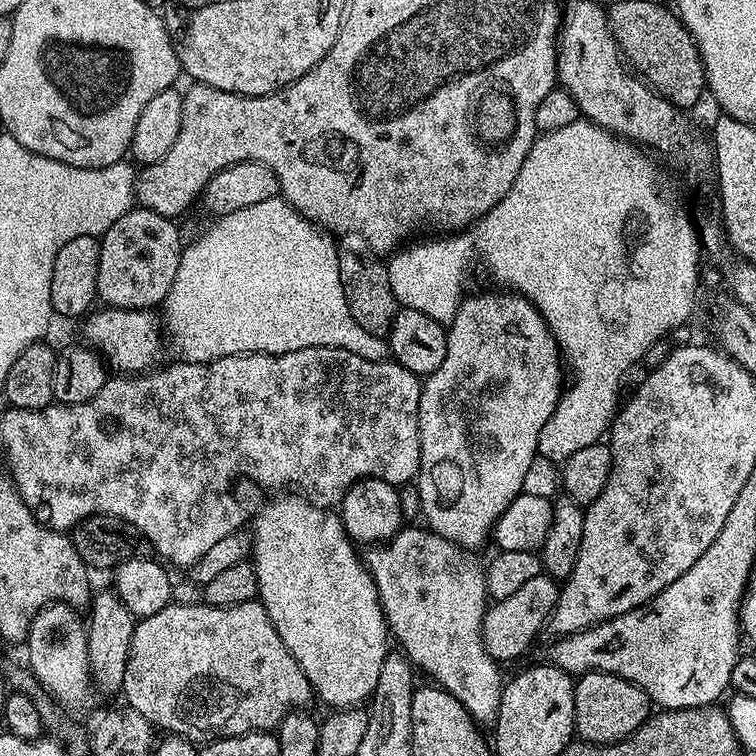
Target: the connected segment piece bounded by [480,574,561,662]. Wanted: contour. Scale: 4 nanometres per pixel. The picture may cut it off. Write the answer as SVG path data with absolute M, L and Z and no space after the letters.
M541 574L530 578L530 582L525 582L515 594L510 594L510 598L497 600L489 607L484 614L480 637L493 660L516 660L535 642L536 635L545 631L560 590L561 585L553 577Z

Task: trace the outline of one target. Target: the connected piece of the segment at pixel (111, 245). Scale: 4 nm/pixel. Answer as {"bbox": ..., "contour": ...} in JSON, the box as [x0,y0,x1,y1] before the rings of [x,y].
{"bbox":[97,206,182,310],"contour":[[[134,206],[110,230],[99,237],[100,257],[98,258],[98,286],[97,297],[107,307],[125,308],[126,310],[149,310],[163,305],[165,298],[170,294],[170,286],[174,286],[174,274],[178,274],[178,262],[182,251],[182,239],[180,232],[176,229],[175,219],[158,214],[149,208]]]}

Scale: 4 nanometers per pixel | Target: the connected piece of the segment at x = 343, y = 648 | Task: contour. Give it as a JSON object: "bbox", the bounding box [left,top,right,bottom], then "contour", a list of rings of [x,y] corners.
{"bbox":[250,494,390,710],"contour":[[[284,494],[281,500],[272,500],[261,503],[258,511],[250,521],[250,563],[256,572],[256,595],[261,606],[266,610],[274,630],[278,630],[278,638],[290,650],[290,654],[298,662],[302,674],[310,682],[313,693],[324,704],[329,704],[332,710],[352,710],[371,697],[372,691],[378,686],[378,674],[382,670],[382,662],[388,657],[390,651],[390,633],[388,622],[384,618],[384,611],[378,598],[378,590],[374,586],[372,576],[368,572],[368,565],[358,553],[357,545],[349,540],[344,532],[344,524],[340,521],[339,515],[327,507],[321,506],[311,499],[300,494]]]}

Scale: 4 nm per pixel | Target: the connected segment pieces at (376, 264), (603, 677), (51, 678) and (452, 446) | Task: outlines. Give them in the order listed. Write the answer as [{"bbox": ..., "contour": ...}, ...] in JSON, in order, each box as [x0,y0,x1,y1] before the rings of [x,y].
[{"bbox":[336,234,398,338],"contour":[[[351,234],[339,237],[336,253],[338,274],[342,274],[342,290],[346,290],[346,306],[350,306],[354,322],[358,322],[362,330],[370,330],[370,334],[381,338],[387,337],[398,311],[394,290],[390,290],[387,263],[373,252],[372,247],[362,237]]]},{"bbox":[574,672,650,744],"contour":[[[586,672],[575,681],[574,714],[576,715],[575,735],[581,740],[589,740],[591,744],[613,744],[626,738],[638,726],[642,726],[650,715],[648,695],[630,680],[623,680],[609,672]]]},{"bbox":[27,604,92,712],"contour":[[[48,604],[34,618],[28,631],[27,667],[49,696],[58,701],[61,709],[80,712],[88,704],[88,690],[92,688],[88,665],[88,629],[86,620],[70,604]]]},{"bbox":[414,290,566,550],"contour":[[[511,290],[496,291],[500,292],[480,292],[477,296],[468,294],[461,299],[460,309],[456,311],[452,323],[446,328],[448,333],[446,358],[442,358],[442,366],[438,366],[438,370],[423,377],[418,402],[420,471],[416,473],[414,485],[420,492],[422,520],[431,531],[438,533],[442,538],[453,540],[465,550],[480,550],[484,543],[489,543],[490,533],[496,526],[497,518],[506,510],[506,506],[510,506],[510,502],[514,502],[514,498],[518,498],[523,492],[526,470],[530,470],[530,462],[534,462],[534,458],[538,454],[536,447],[540,431],[542,426],[546,426],[550,414],[554,414],[562,395],[562,385],[566,380],[566,368],[562,363],[560,346],[552,337],[552,332],[548,329],[548,324],[542,318],[542,314],[526,297]]]}]

